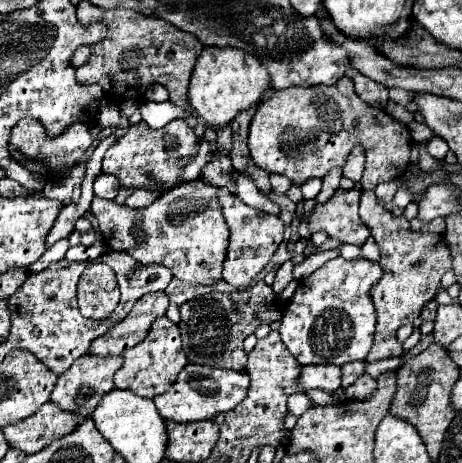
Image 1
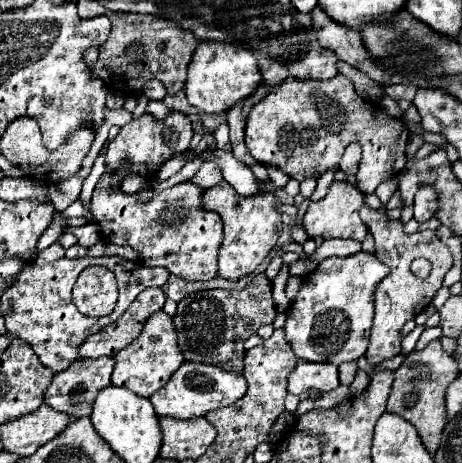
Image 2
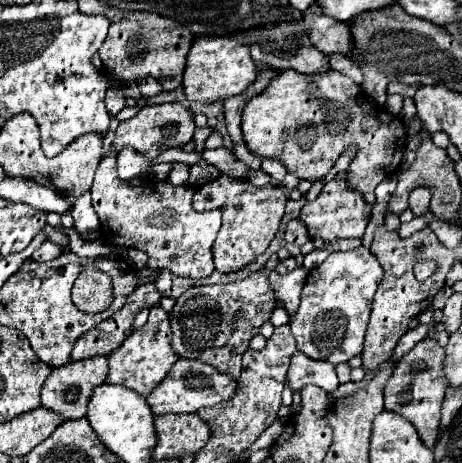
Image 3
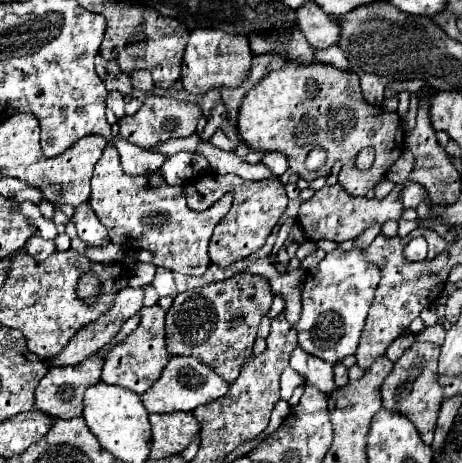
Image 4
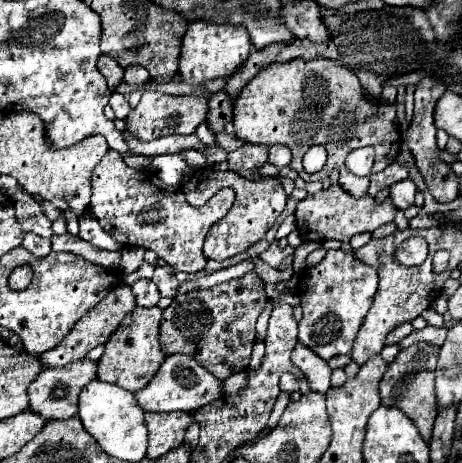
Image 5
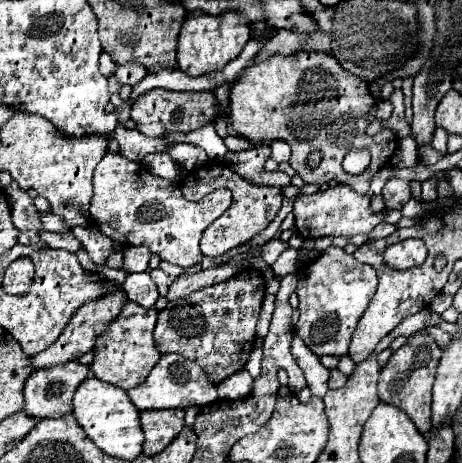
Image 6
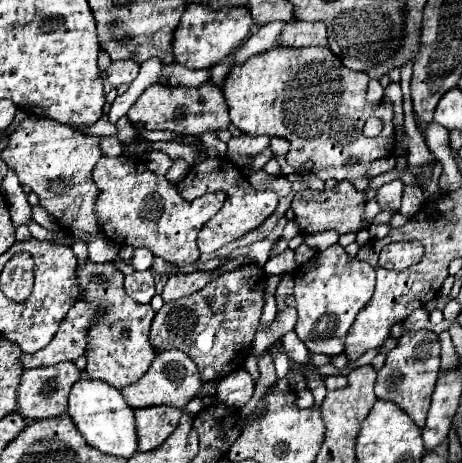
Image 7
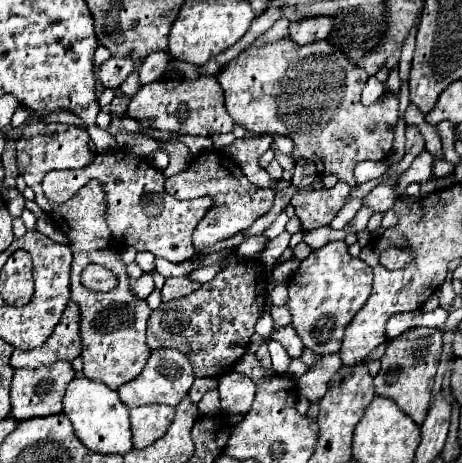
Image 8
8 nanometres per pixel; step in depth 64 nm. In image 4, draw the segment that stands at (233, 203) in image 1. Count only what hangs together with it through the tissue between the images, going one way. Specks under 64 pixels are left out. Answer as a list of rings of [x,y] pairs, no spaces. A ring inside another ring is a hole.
[[[224,174],[224,176],[214,176],[214,186],[216,186],[216,190],[208,192],[208,194],[200,194],[196,188],[196,180],[190,180],[184,186],[184,194],[186,194],[188,207],[198,212],[206,210],[210,204],[214,204],[224,192],[234,194],[234,204],[230,208],[230,214],[226,214],[220,220],[220,224],[216,224],[214,234],[208,244],[210,260],[218,266],[228,266],[228,264],[256,252],[264,244],[266,236],[272,232],[278,218],[286,210],[288,196],[286,196],[284,184],[280,182],[278,176],[270,176],[266,180],[252,182],[252,180],[242,180],[236,174]]]

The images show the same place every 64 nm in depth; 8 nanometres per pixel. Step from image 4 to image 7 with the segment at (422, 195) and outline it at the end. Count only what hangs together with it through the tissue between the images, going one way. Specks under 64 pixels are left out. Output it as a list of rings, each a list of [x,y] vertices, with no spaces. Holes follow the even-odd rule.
[[[392,180],[392,182],[384,184],[384,186],[380,186],[376,190],[376,202],[378,202],[378,206],[382,210],[388,210],[388,208],[398,210],[400,208],[400,198],[402,198],[402,188],[404,188],[402,180]]]

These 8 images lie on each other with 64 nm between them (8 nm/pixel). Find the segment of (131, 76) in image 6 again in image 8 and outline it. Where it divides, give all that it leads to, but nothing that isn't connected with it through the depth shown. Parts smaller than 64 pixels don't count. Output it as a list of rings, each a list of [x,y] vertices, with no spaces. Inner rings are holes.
[[[110,58],[102,62],[96,74],[98,74],[98,80],[106,84],[106,88],[116,88],[126,80],[126,76],[132,70],[134,70],[134,62],[130,58]]]

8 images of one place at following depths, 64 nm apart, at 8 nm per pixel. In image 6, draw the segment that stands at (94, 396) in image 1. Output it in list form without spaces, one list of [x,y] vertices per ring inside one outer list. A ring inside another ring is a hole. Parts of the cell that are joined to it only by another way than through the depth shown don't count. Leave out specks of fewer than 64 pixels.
[[[78,362],[34,370],[24,384],[24,412],[28,412],[28,416],[34,416],[38,420],[60,418],[68,414],[72,410],[72,394],[76,392],[80,382],[88,378],[88,370],[90,370],[88,366],[82,366]]]

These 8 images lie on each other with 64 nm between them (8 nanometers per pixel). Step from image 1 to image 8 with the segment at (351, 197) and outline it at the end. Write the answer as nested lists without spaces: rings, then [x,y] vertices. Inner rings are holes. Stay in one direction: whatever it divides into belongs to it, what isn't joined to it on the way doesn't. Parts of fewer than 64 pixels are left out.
[[[338,182],[334,188],[298,190],[290,202],[296,208],[296,216],[300,218],[304,230],[314,230],[332,222],[336,212],[346,204],[350,190],[352,188],[348,184]]]

